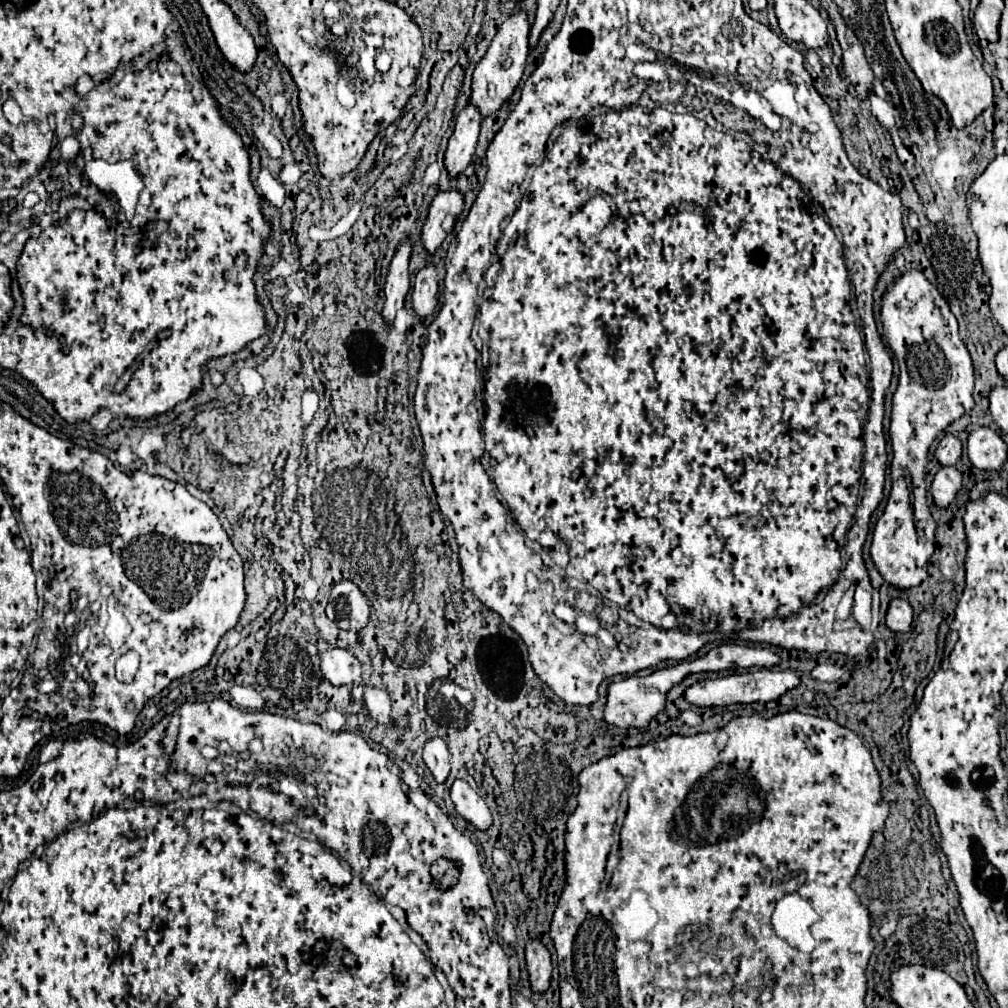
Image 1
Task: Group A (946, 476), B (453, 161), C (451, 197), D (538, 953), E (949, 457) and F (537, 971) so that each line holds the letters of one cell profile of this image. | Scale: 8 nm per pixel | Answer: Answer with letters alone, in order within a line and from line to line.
A
B
C
D F
E

